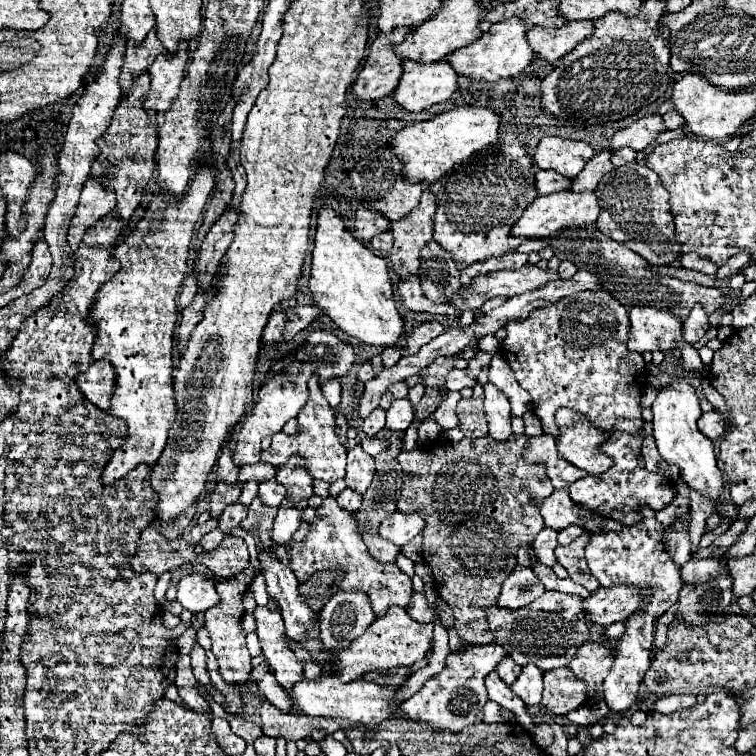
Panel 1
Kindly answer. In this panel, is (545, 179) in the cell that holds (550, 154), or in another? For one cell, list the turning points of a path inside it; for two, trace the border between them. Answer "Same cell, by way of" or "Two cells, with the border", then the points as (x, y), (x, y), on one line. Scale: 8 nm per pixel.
Two cells, with the border (537, 169), (553, 170), (554, 172), (557, 172), (558, 174), (565, 176), (566, 178), (572, 179)

